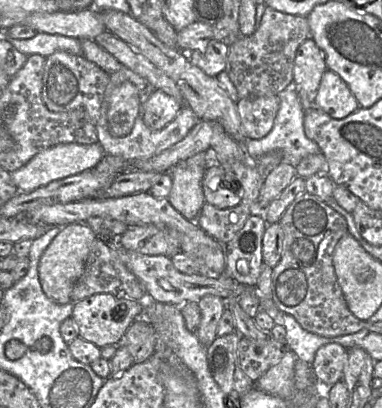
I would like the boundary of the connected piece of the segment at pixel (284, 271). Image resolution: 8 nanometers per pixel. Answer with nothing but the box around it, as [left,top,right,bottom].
[271,192,366,338]

